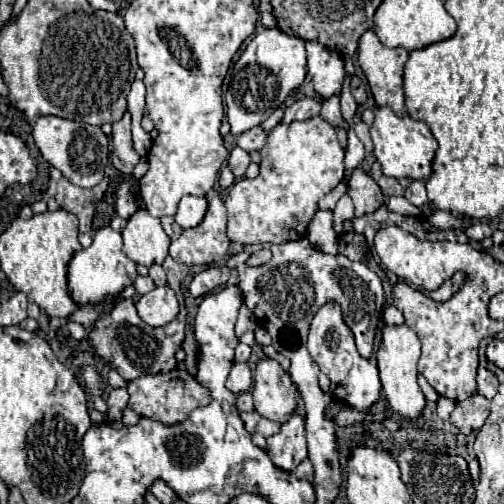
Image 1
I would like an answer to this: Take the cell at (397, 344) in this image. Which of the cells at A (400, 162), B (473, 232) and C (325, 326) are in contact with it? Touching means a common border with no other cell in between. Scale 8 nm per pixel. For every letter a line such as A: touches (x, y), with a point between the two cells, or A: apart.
A: apart
B: apart
C: touches (379, 377)

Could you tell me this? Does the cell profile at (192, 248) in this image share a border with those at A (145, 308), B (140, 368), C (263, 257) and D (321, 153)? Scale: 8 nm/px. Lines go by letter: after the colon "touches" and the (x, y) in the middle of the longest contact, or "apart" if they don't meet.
A: apart
B: touches (179, 261)
C: apart
D: touches (226, 220)

